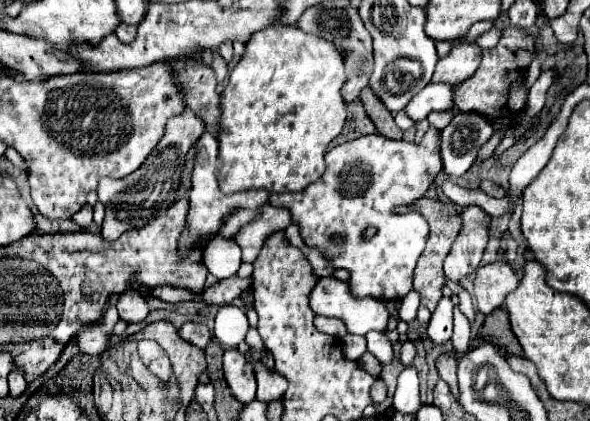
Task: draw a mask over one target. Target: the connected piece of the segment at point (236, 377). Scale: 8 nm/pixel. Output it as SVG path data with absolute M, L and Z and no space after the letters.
M226 349L224 353L224 377L232 395L242 403L250 403L256 397L256 377L252 363L236 349Z

